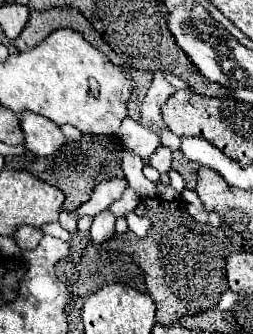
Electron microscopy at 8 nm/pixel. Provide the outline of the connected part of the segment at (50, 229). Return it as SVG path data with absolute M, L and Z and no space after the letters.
M59 223L43 225L43 227L41 227L41 231L43 231L45 235L53 235L53 237L57 237L57 239L61 239L61 241L69 241L69 237L71 237L71 233L67 233Z

